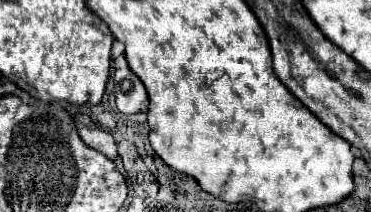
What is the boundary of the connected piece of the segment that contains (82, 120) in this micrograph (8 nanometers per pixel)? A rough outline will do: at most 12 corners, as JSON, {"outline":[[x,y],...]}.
{"outline":[[87,114],[75,116],[81,140],[109,160],[117,158],[117,144]]}

